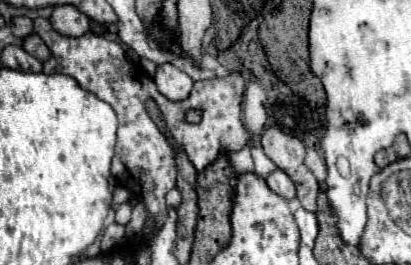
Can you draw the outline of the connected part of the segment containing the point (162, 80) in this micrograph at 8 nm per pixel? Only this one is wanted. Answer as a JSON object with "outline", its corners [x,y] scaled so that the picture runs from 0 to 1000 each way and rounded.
{"outline":[[[399,238],[384,253],[375,306],[384,321],[384,343],[414,381],[448,381],[472,328],[472,306],[448,268],[438,268],[414,238]]]}

